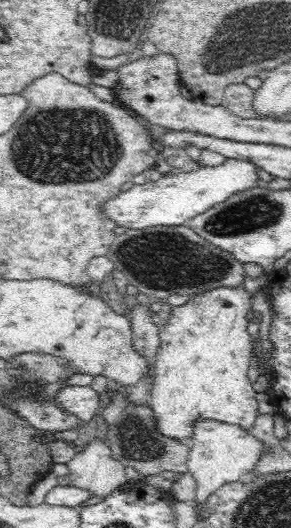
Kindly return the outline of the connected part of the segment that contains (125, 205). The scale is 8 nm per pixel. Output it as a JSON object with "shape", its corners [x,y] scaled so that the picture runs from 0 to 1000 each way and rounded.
{"shape":[[[797,294],[766,295],[773,295],[773,301],[753,313],[691,313],[691,316],[670,316],[656,324],[615,324],[615,328],[553,324],[553,335],[533,339],[533,343],[460,348],[450,358],[409,364],[395,373],[364,381],[357,388],[364,405],[405,426],[433,434],[471,434],[471,430],[491,434],[491,430],[519,430],[519,426],[636,426],[663,407],[698,403],[704,396],[773,381],[787,371],[883,352],[883,343],[890,341],[883,324],[893,318],[856,297],[835,295],[832,301],[808,301]]]}

